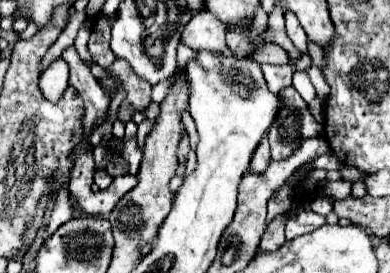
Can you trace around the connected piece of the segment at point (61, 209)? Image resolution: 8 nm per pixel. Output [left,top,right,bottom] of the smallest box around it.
[46,186,72,236]

